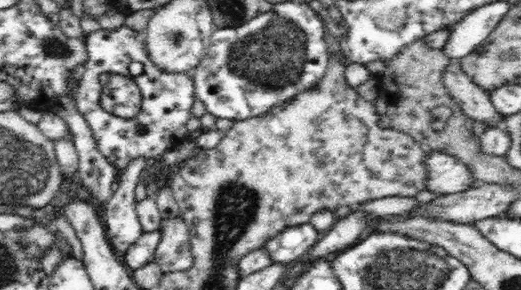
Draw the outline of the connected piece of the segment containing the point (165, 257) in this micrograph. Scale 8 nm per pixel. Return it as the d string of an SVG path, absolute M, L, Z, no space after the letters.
M179 216L162 219L161 238L154 252L154 262L163 273L188 271L193 266L188 224Z

